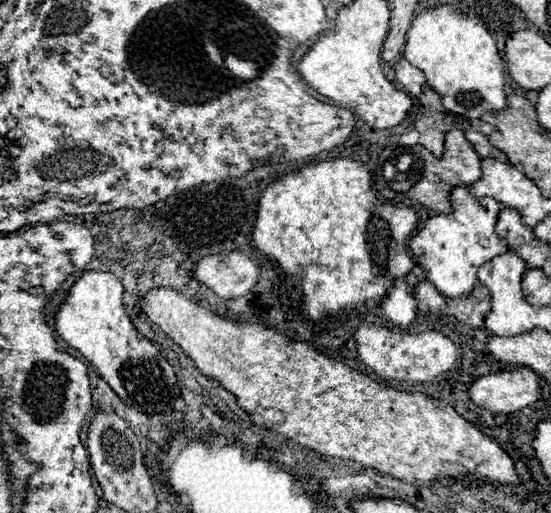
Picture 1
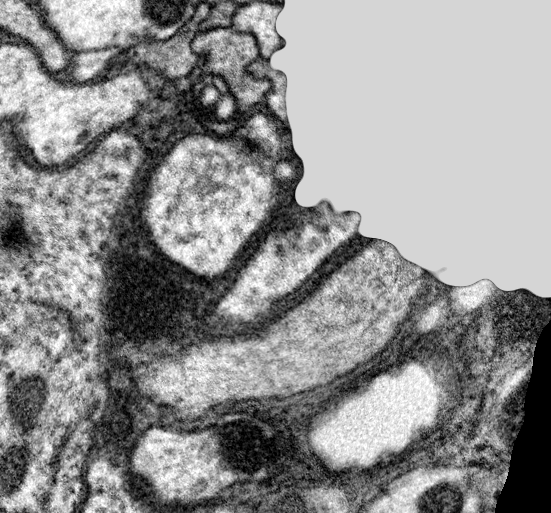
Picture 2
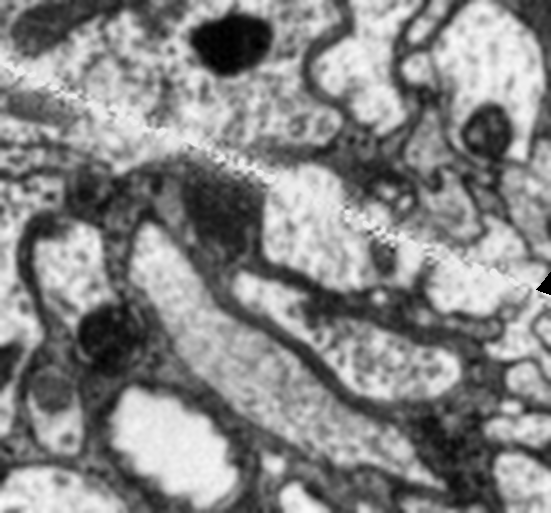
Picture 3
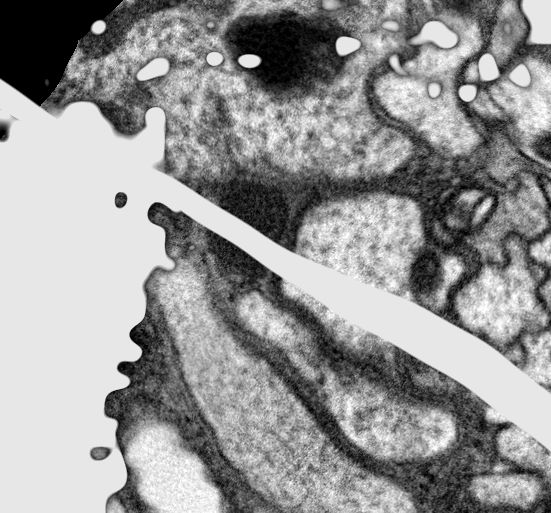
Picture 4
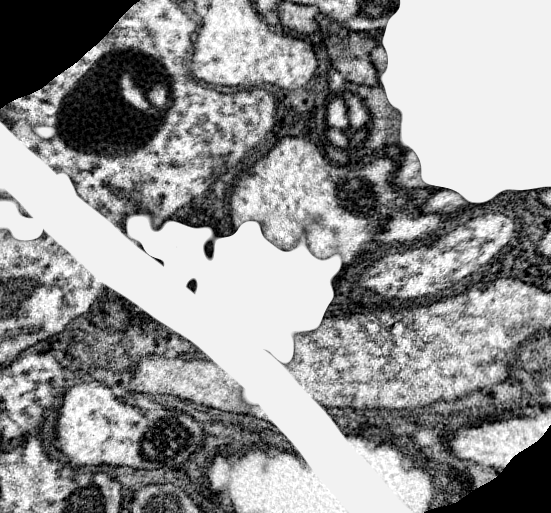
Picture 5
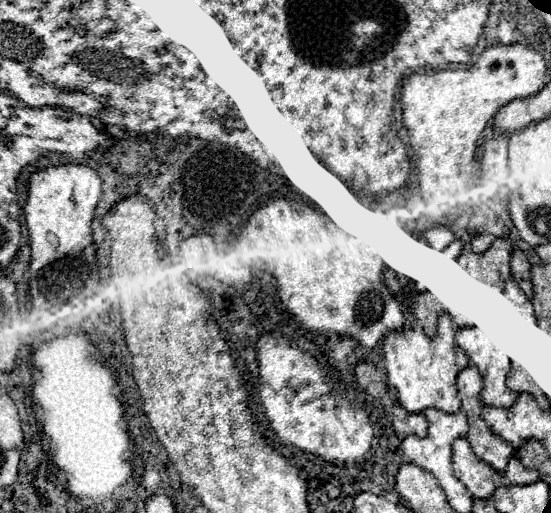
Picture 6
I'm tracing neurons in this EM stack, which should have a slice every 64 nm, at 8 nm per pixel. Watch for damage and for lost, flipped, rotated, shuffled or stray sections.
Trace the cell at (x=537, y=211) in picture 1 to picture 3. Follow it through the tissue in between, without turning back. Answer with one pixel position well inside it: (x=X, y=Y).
(x=503, y=245)

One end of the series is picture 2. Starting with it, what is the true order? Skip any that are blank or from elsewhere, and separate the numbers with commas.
2, 3, 4, 6, 5, 1

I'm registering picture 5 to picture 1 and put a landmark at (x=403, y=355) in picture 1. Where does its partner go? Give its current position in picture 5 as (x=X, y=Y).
(x=447, y=262)

